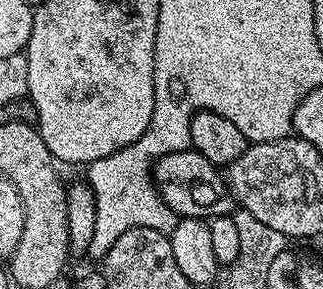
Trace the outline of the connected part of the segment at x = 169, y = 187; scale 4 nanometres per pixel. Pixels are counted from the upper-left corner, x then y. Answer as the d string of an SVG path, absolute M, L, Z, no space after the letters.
M189 149L163 155L156 160L150 174L162 201L178 217L211 221L220 215L232 215L237 210L237 201L221 168L206 161L202 153Z

